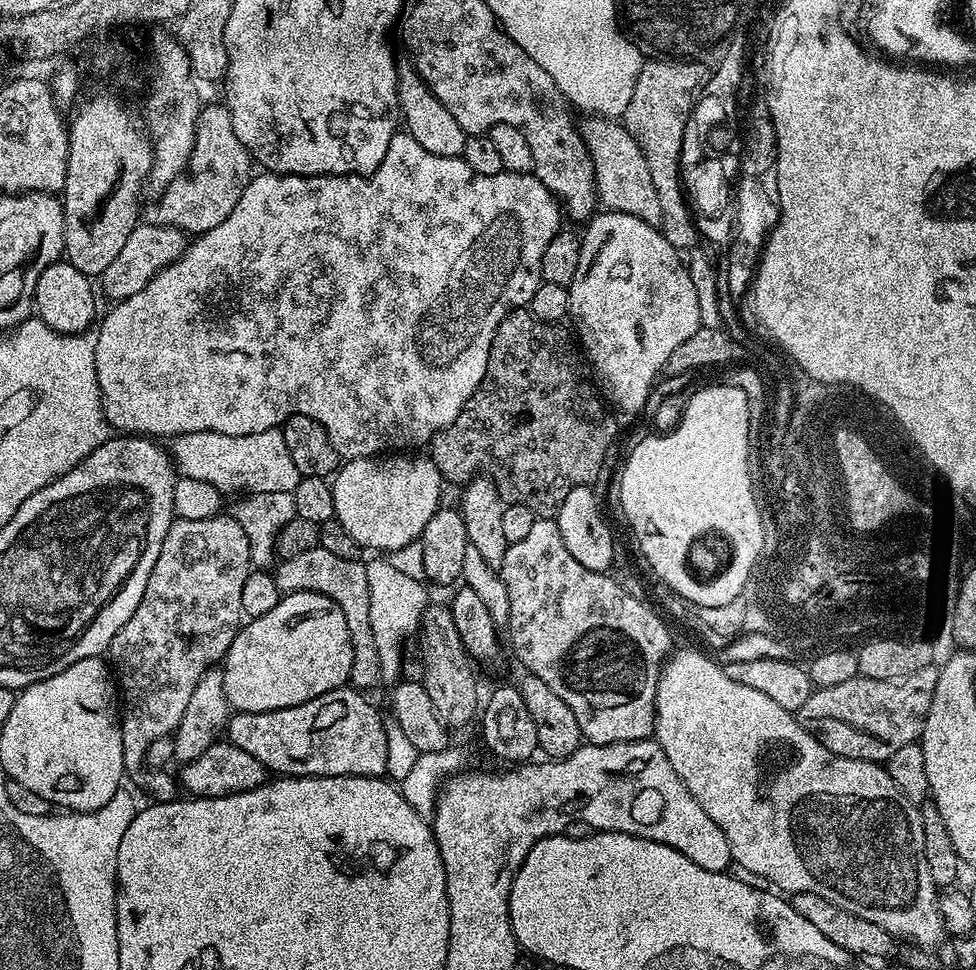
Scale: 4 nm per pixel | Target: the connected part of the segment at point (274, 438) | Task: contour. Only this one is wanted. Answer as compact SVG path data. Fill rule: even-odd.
M280 428L262 430L262 434L218 434L217 432L187 432L171 437L170 455L180 476L210 482L222 494L258 491L288 491L296 489L300 481L298 466L286 450L286 438Z

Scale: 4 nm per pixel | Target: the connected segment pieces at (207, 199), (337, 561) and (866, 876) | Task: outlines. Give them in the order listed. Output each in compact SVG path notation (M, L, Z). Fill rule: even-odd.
M205 103L198 114L194 150L184 172L170 182L168 189L159 193L159 223L185 234L214 230L214 226L220 225L230 215L230 210L234 210L253 175L254 161L246 146L238 142L238 134L234 134L234 118L230 118L228 107L223 103Z
M317 547L294 558L281 559L275 565L274 575L281 593L317 592L339 606L342 614L346 614L346 626L352 639L352 665L348 675L351 687L357 690L381 687L382 662L378 662L378 646L374 646L374 630L370 626L370 586L364 564L359 559L337 558L330 550Z
M684 648L681 652L673 651L665 665L660 669L660 681L656 691L656 731L654 739L660 745L666 758L670 758L670 766L682 778L686 790L718 822L722 834L726 834L726 842L730 842L732 864L746 866L752 873L762 874L770 878L773 889L784 894L793 892L809 892L826 898L826 902L834 902L834 906L842 906L842 910L850 910L850 914L858 914L858 918L867 918L869 922L882 926L893 938L900 936L904 940L913 940L920 950L933 950L946 940L944 923L936 905L938 889L930 878L930 869L926 867L926 854L922 842L922 818L919 807L910 801L894 786L887 767L870 760L855 760L834 754L829 748L817 740L807 728L801 726L793 713L782 710L778 702L766 698L758 690L750 686L742 686L731 678L726 678L723 667L710 655L703 656L692 648Z

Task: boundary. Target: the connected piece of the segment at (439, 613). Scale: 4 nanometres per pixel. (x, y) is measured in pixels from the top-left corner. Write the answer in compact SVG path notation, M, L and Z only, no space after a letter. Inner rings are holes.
M447 607L427 609L422 620L424 632L424 676L422 683L426 694L430 694L430 702L440 715L440 720L449 729L464 728L475 721L478 709L482 704L480 692L476 689L476 676L472 673L474 667L468 651L464 649L458 630L454 630L454 618Z

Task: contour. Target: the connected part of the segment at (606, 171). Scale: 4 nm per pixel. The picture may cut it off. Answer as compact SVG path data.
M595 114L583 121L582 131L588 147L590 158L596 171L596 194L599 203L607 211L632 214L642 218L648 225L659 227L661 222L661 206L655 193L654 182L651 181L650 170L647 169L646 158L642 155L637 142L623 123L612 118Z

